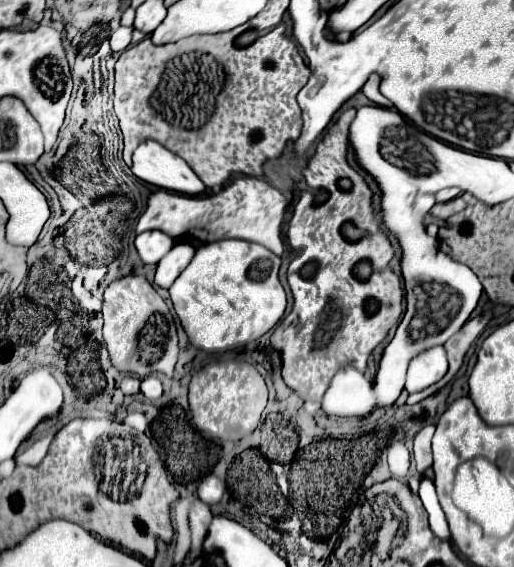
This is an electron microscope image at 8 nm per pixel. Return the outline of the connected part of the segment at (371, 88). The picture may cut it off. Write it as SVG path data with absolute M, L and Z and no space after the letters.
M372 73L372 75L368 77L368 81L364 83L364 87L362 87L362 93L364 93L372 103L376 103L376 105L392 107L392 103L378 91L378 85L380 85L380 77L378 77L376 73Z

